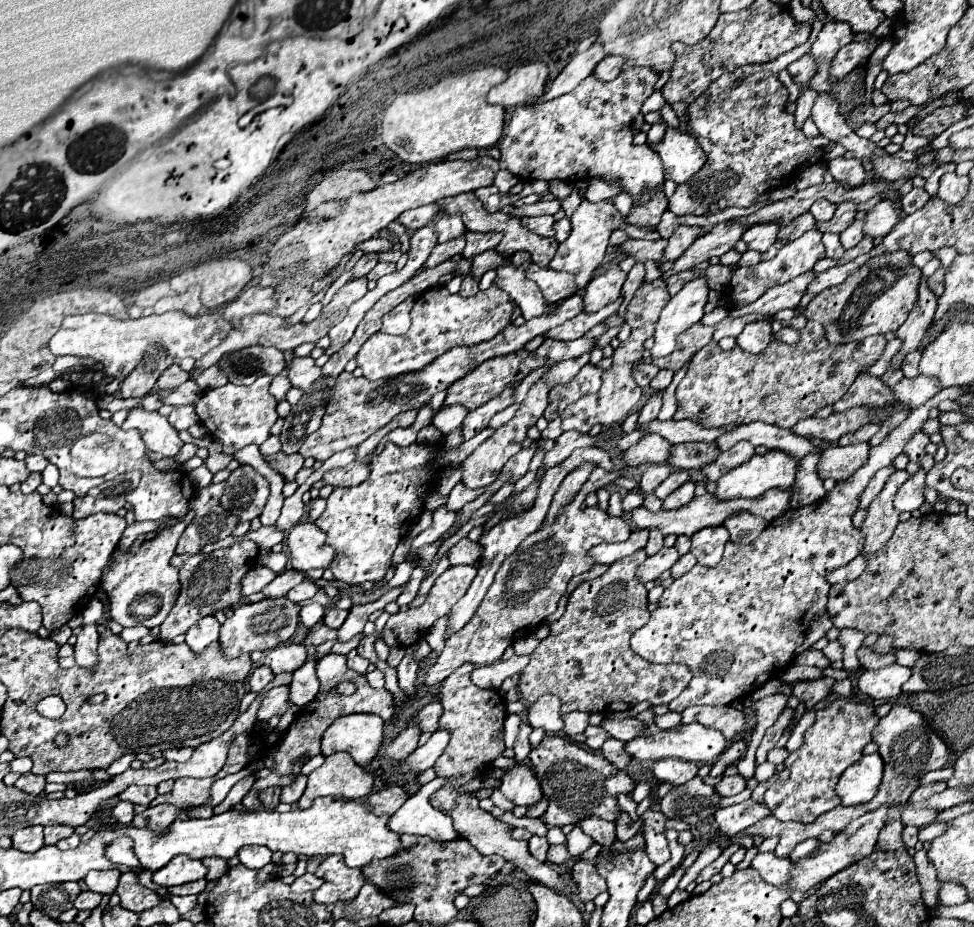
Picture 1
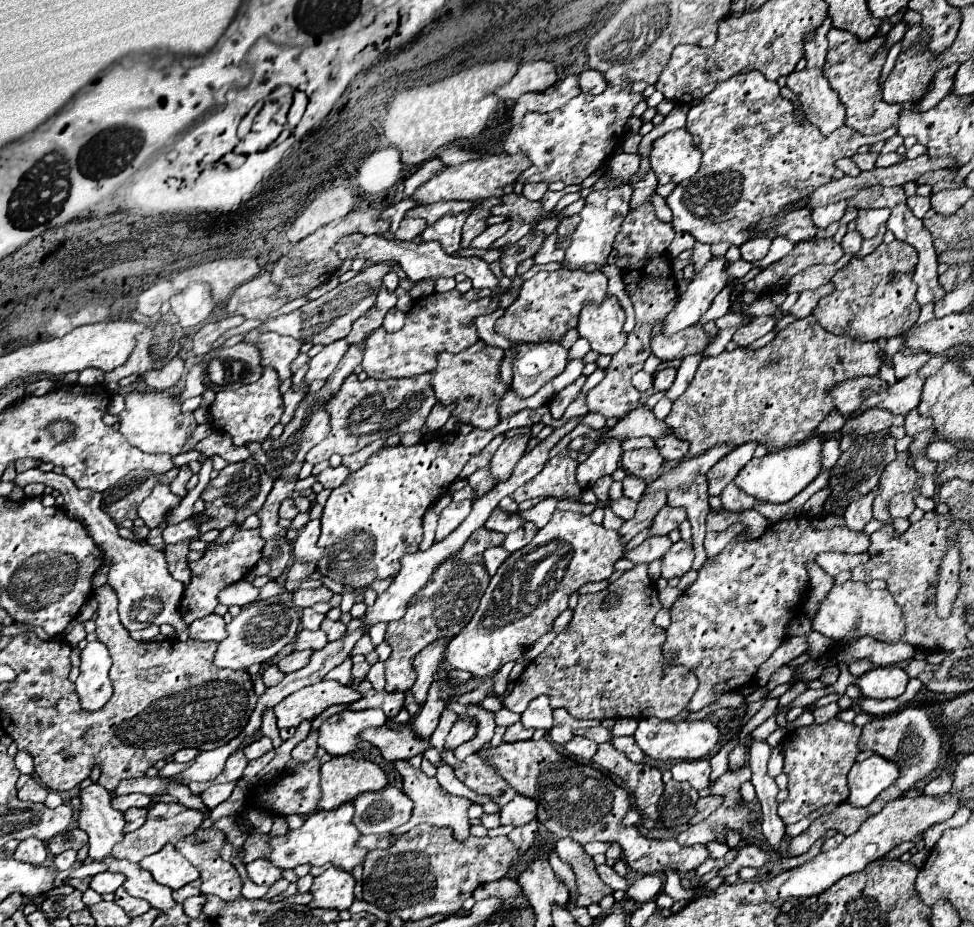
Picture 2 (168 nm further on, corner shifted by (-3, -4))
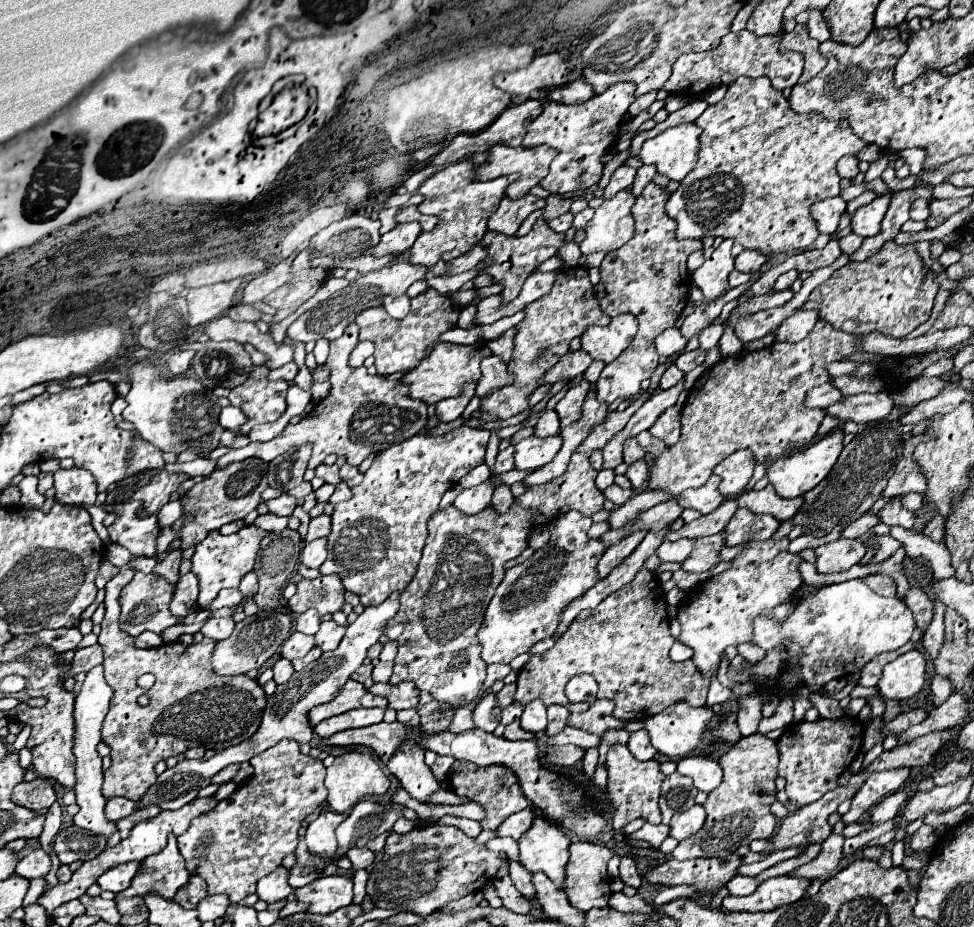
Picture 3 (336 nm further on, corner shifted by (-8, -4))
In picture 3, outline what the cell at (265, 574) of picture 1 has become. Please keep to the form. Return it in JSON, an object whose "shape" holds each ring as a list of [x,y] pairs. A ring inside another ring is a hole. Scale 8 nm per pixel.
{"shape":[[[234,587],[234,589],[222,589],[218,593],[218,597],[216,597],[216,601],[212,603],[212,607],[208,607],[208,609],[216,611],[216,609],[222,609],[222,607],[234,607],[234,605],[240,605],[242,601],[244,601],[244,595],[240,593],[238,587]]]}

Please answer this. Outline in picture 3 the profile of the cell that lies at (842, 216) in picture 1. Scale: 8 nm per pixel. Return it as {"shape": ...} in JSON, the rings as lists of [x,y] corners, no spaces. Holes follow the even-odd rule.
{"shape":[[[740,77],[736,79],[728,91],[726,91],[726,97],[722,101],[718,101],[716,105],[708,105],[706,111],[694,121],[702,133],[700,133],[700,155],[698,155],[698,165],[696,169],[684,177],[684,181],[680,183],[678,191],[670,195],[668,203],[666,203],[666,211],[668,215],[678,223],[676,227],[676,237],[678,239],[702,239],[706,235],[712,235],[712,237],[724,237],[724,239],[734,239],[734,243],[740,243],[742,247],[746,249],[760,249],[764,253],[768,253],[768,257],[772,253],[778,253],[778,251],[788,251],[788,249],[800,249],[800,247],[808,247],[816,237],[818,237],[818,229],[816,229],[816,221],[812,219],[810,214],[810,208],[816,201],[822,201],[823,199],[839,196],[840,188],[840,175],[836,171],[836,163],[838,159],[842,159],[844,155],[858,155],[858,151],[862,147],[866,147],[866,141],[862,141],[860,137],[854,135],[854,131],[850,129],[848,121],[840,119],[840,121],[828,121],[824,119],[820,113],[796,113],[792,107],[790,107],[790,101],[782,95],[782,91],[774,89],[768,81],[768,77],[756,77],[756,79],[748,79],[748,77]]]}

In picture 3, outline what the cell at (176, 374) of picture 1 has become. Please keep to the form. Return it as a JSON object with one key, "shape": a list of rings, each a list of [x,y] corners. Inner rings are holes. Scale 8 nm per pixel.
{"shape":[[[178,351],[178,353],[172,353],[172,355],[168,357],[168,361],[166,361],[168,373],[170,373],[172,377],[184,375],[184,373],[190,369],[192,357],[194,357],[194,351]]]}

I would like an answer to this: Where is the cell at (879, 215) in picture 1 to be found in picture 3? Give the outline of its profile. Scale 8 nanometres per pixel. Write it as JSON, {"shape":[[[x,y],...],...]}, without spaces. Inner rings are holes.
{"shape":[[[884,195],[860,207],[852,217],[852,231],[860,237],[876,235],[880,231],[880,223],[888,211],[888,205],[890,205],[890,195]]]}

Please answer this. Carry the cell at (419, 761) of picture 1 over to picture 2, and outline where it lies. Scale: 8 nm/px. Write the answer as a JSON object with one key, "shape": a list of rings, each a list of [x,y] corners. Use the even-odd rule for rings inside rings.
{"shape":[[[459,719],[459,721],[453,725],[453,729],[451,729],[449,737],[447,737],[447,747],[449,747],[449,749],[455,749],[457,745],[473,739],[475,735],[477,735],[477,721],[475,721],[475,719],[471,719],[471,721],[461,721],[461,719]]]}

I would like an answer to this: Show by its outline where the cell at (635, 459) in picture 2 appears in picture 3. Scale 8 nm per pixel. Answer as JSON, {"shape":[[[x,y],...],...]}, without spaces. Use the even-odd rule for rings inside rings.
{"shape":[[[628,439],[626,441],[626,445],[624,445],[624,461],[628,465],[632,465],[632,463],[636,463],[640,459],[646,459],[646,455],[648,455],[646,449],[642,449],[636,439]]]}

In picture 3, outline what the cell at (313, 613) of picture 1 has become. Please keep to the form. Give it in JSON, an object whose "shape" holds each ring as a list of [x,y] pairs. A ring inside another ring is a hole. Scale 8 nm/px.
{"shape":[[[308,609],[306,613],[302,613],[298,619],[296,619],[296,631],[300,633],[306,633],[306,635],[314,635],[320,627],[320,615],[316,609]]]}

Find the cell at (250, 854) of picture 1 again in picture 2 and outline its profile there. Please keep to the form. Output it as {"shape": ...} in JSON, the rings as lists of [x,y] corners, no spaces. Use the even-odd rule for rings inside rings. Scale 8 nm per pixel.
{"shape":[[[257,859],[253,863],[247,865],[247,877],[257,883],[257,885],[265,885],[271,887],[275,881],[281,879],[281,869],[271,865],[271,861],[265,859]]]}

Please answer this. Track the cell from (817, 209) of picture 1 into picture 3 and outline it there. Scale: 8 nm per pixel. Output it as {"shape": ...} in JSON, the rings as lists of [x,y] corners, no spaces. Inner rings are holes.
{"shape":[[[830,197],[812,205],[812,217],[818,225],[818,231],[832,235],[838,229],[844,211],[846,211],[846,201],[842,197]]]}

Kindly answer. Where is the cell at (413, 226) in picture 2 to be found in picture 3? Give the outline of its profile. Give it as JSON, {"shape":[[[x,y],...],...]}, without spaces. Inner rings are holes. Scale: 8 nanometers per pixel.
{"shape":[[[416,221],[396,225],[392,231],[382,235],[380,243],[374,247],[374,255],[376,257],[382,257],[386,253],[400,255],[400,253],[404,253],[404,251],[408,251],[412,247],[412,243],[416,241],[416,237],[420,233],[422,233],[422,227]]]}

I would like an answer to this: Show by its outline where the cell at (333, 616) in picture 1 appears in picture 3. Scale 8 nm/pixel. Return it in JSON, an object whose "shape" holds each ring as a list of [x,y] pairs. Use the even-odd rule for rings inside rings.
{"shape":[[[322,621],[320,631],[316,633],[316,645],[322,651],[332,651],[340,645],[340,641],[344,637],[344,631],[346,631],[346,627],[336,625],[334,621]]]}

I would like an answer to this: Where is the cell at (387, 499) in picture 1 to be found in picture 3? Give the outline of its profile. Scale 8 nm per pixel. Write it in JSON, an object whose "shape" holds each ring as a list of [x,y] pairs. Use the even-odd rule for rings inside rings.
{"shape":[[[462,425],[440,437],[426,437],[424,431],[420,431],[416,437],[410,437],[408,441],[392,445],[390,449],[378,453],[370,469],[364,473],[362,483],[352,487],[352,497],[334,507],[332,531],[326,545],[328,559],[320,567],[322,575],[336,573],[342,579],[346,591],[356,593],[364,607],[380,605],[388,599],[390,593],[394,593],[396,589],[404,589],[418,569],[424,541],[428,537],[428,521],[438,511],[442,495],[452,489],[464,475],[468,475],[476,465],[484,463],[488,437],[490,431],[472,429],[468,425]]]}

